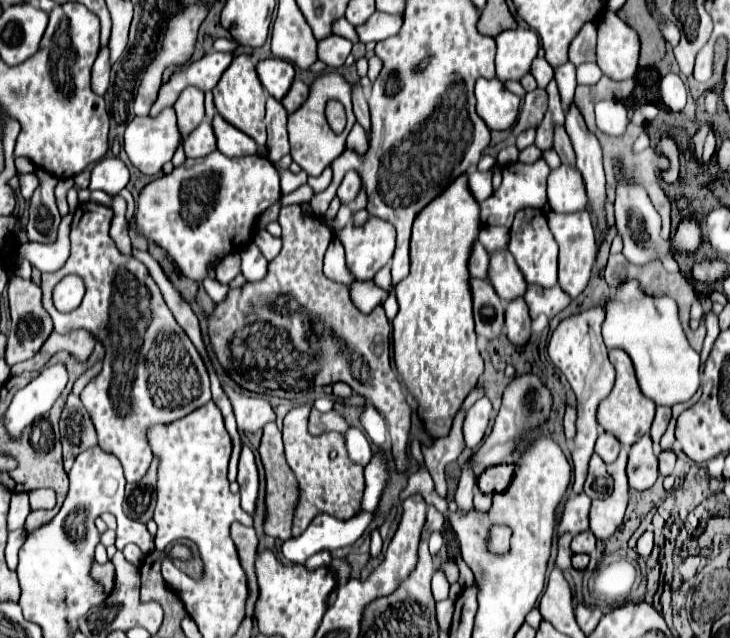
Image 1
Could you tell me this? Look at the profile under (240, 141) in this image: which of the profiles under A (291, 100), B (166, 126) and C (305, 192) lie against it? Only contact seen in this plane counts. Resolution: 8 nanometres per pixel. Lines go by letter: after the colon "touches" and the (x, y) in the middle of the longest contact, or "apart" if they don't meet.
A: apart
B: apart
C: apart

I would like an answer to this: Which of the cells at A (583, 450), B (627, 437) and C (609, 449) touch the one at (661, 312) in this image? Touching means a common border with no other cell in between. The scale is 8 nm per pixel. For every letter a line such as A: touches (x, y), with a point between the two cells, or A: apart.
A: touches (601, 332)
B: touches (635, 374)
C: apart

